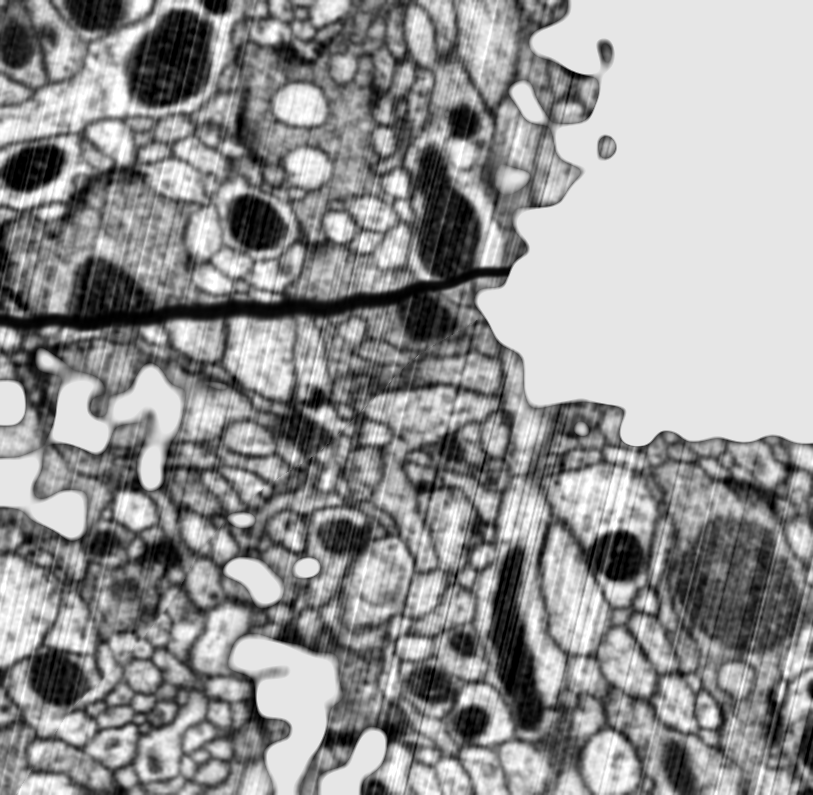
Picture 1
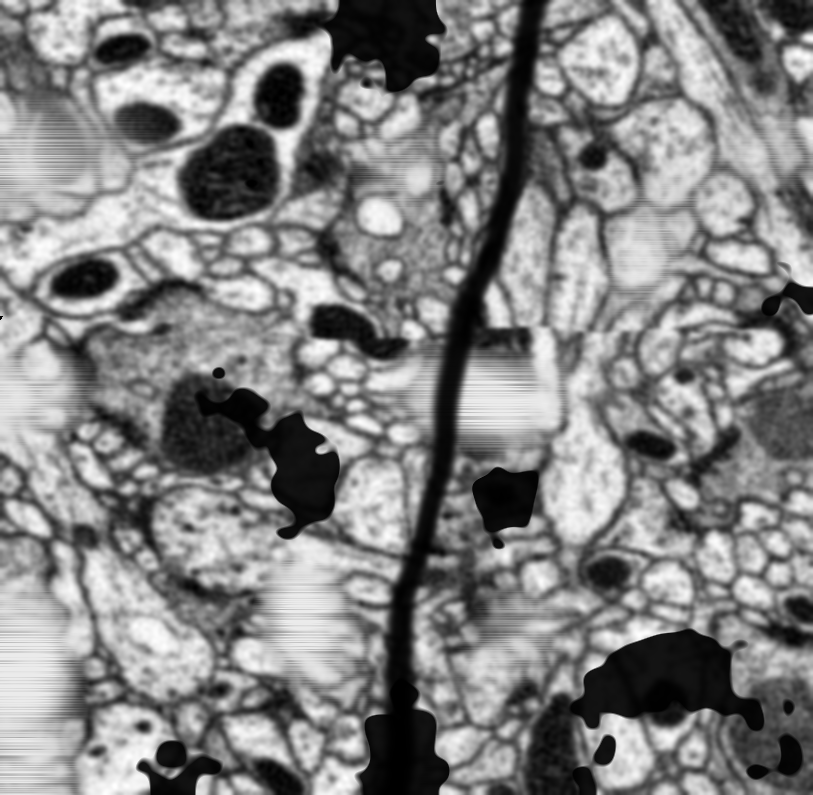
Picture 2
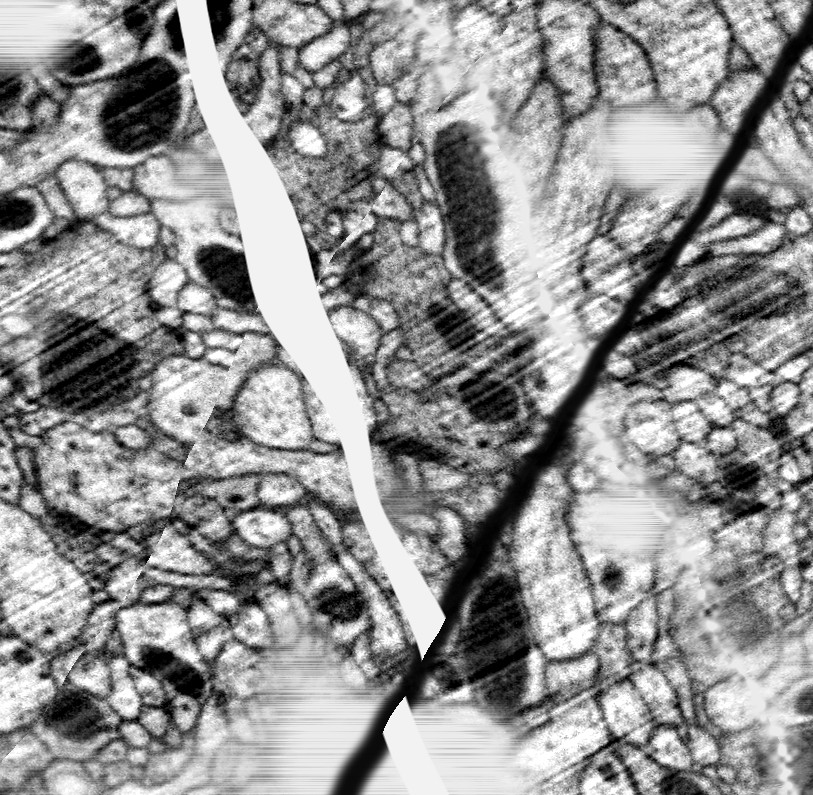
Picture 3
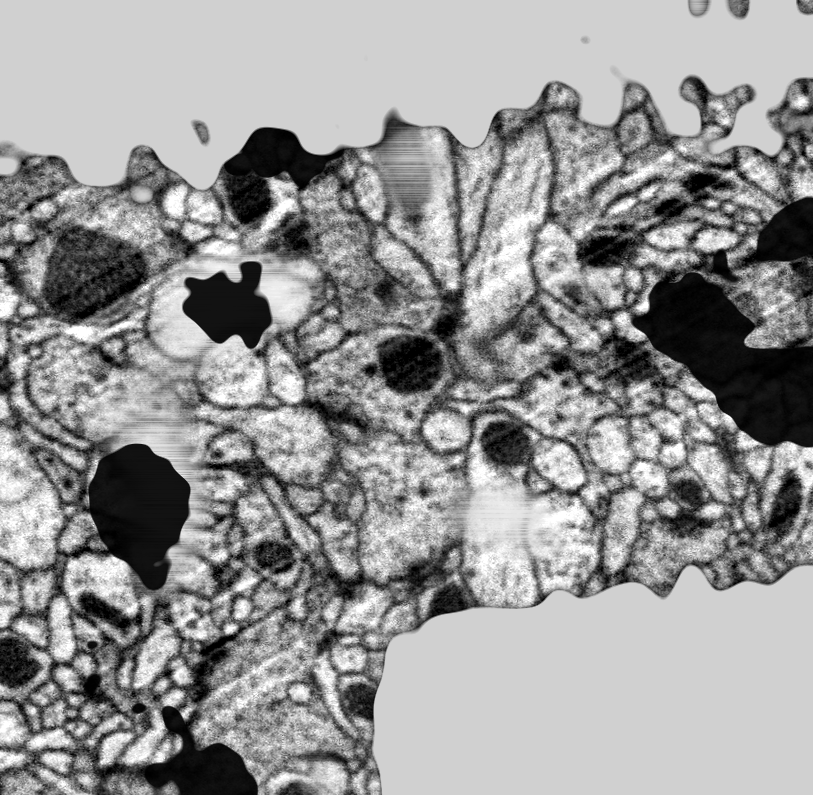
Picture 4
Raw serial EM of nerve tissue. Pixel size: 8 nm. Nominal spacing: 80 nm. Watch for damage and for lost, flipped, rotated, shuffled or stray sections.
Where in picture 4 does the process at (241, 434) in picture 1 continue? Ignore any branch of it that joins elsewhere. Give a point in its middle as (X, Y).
(231, 447)

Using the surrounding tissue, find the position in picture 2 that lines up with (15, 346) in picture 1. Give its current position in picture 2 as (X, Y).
(109, 493)

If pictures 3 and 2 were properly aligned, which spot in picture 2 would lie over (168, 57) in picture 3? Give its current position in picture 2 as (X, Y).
(256, 123)

